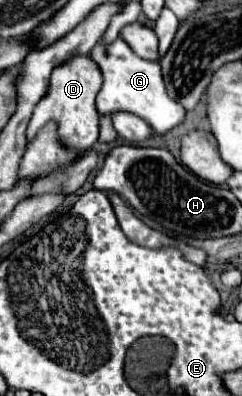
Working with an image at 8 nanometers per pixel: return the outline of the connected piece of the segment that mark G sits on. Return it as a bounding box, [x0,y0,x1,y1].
[90,38,186,134]

